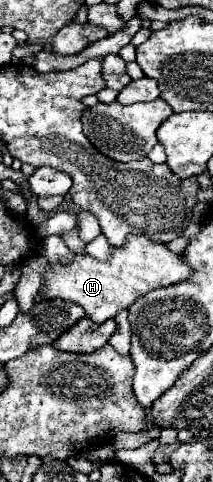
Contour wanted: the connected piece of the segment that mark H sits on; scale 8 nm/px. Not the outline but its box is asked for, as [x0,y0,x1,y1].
[39,236,191,324]

